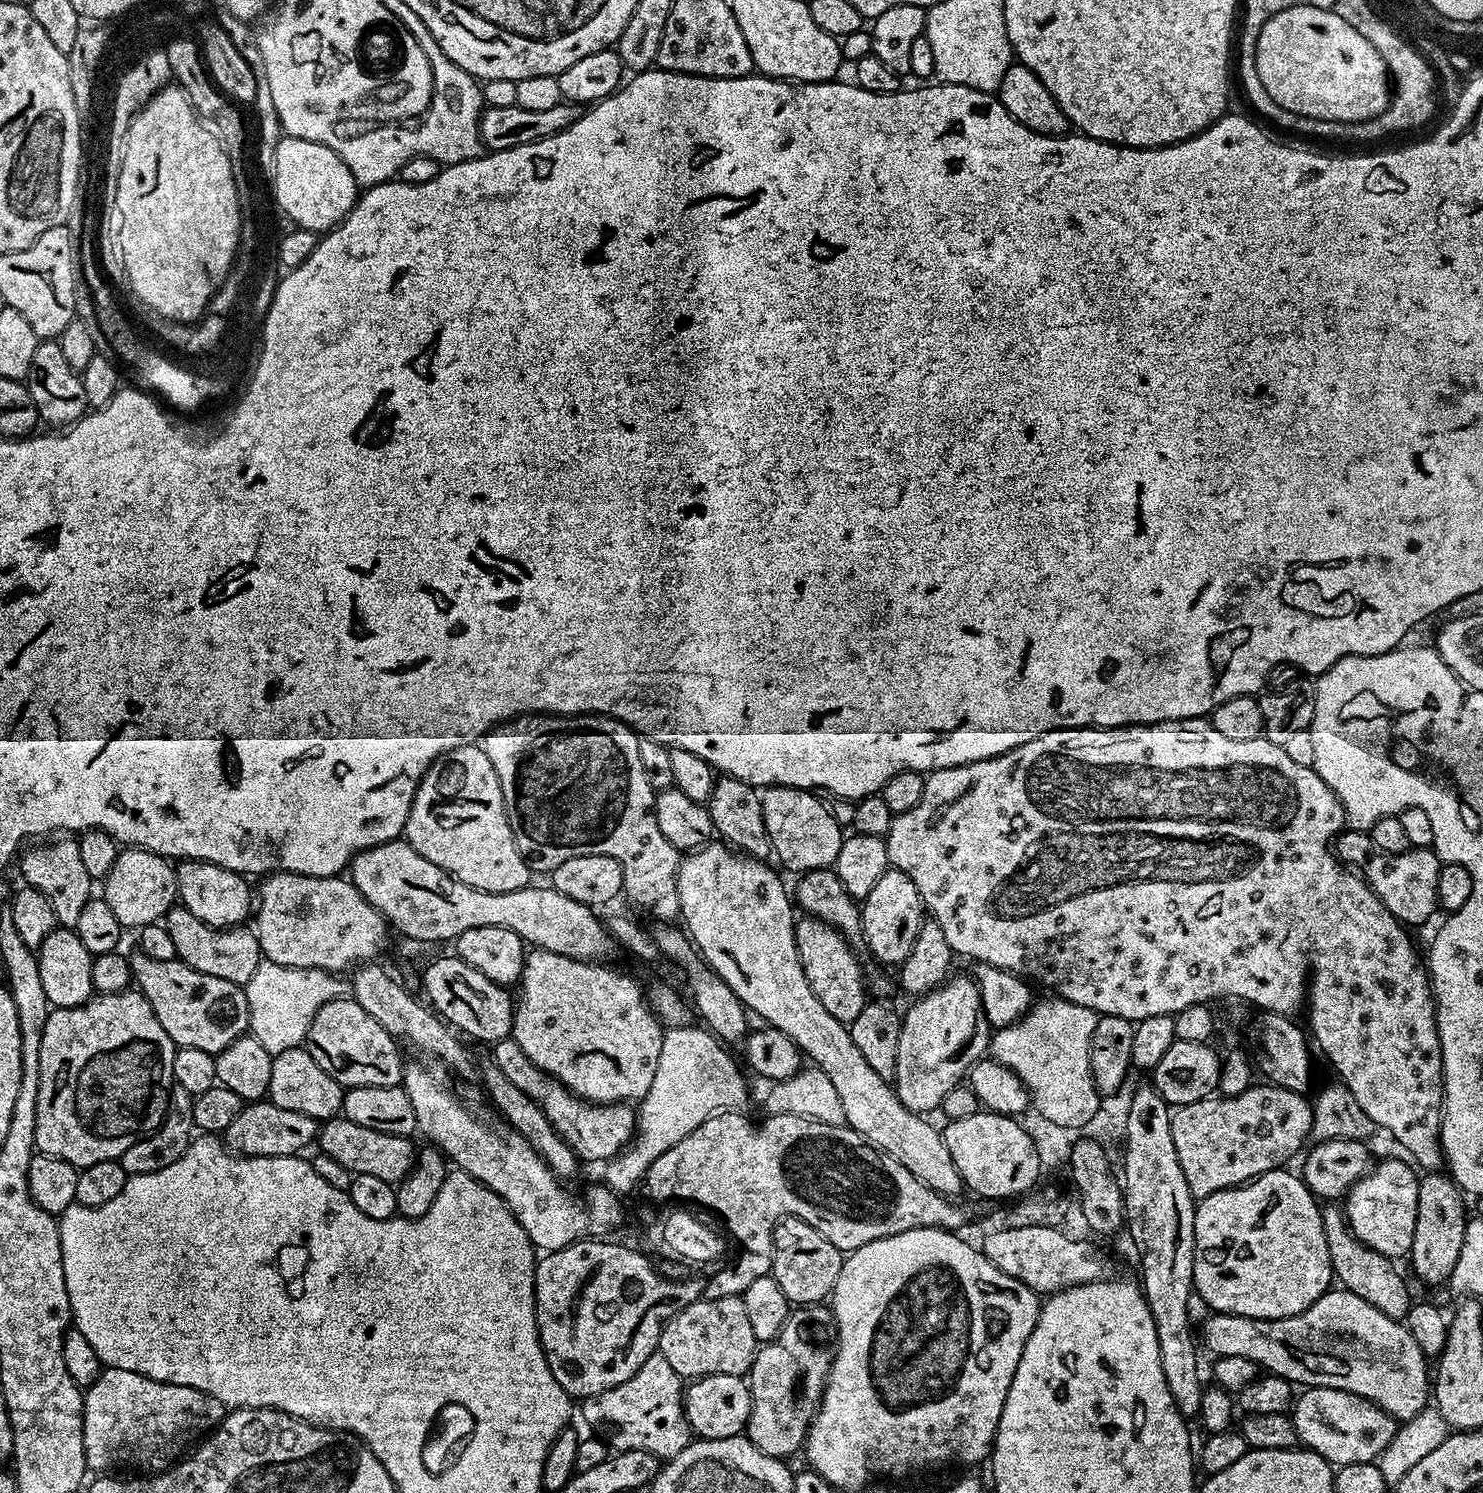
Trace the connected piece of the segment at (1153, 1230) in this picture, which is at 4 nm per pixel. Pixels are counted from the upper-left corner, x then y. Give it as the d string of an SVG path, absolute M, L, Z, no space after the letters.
M1151 1083L1139 1085L1130 1105L1130 1114L1126 1130L1122 1137L1124 1144L1124 1176L1122 1172L1122 1191L1124 1193L1124 1219L1126 1232L1132 1235L1132 1244L1140 1255L1140 1268L1144 1271L1142 1287L1144 1296L1152 1311L1152 1317L1158 1330L1158 1346L1162 1354L1162 1374L1166 1374L1166 1386L1170 1386L1170 1394L1176 1403L1176 1409L1185 1418L1196 1418L1200 1415L1202 1394L1205 1381L1200 1381L1200 1356L1196 1353L1198 1340L1192 1337L1192 1328L1188 1325L1188 1303L1194 1300L1192 1287L1192 1263L1194 1262L1194 1214L1197 1201L1190 1186L1186 1182L1186 1174L1182 1174L1182 1166L1178 1162L1178 1154L1174 1150L1174 1134L1172 1133L1172 1112L1170 1106L1158 1094Z

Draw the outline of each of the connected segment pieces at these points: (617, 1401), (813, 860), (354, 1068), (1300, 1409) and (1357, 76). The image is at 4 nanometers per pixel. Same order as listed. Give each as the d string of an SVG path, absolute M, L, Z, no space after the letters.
M657 1354L646 1358L646 1362L642 1362L642 1366L638 1370L638 1374L634 1374L634 1378L626 1378L626 1382L622 1382L622 1386L614 1386L597 1396L583 1397L584 1420L592 1427L591 1431L603 1437L613 1449L622 1452L642 1450L667 1462L672 1457L682 1454L682 1450L686 1450L686 1446L694 1439L692 1427L688 1425L688 1419L684 1413L685 1391L682 1377L674 1370L674 1366L670 1366L670 1362L666 1362L664 1356Z
M775 784L773 788L760 792L760 801L766 834L772 843L775 859L780 859L795 874L813 872L819 868L831 869L835 865L845 833L841 824L830 818L815 791Z
M339 998L326 1002L314 1015L306 1039L310 1058L330 1074L345 1089L358 1086L401 1087L405 1061L400 1061L401 1045L391 1034L382 1030L362 1006L351 998Z
M1305 1387L1301 1392L1304 1393L1295 1397L1290 1415L1303 1447L1317 1452L1333 1466L1379 1461L1398 1427L1398 1422L1389 1412L1346 1390Z
M1290 6L1290 10L1282 10L1278 14L1270 16L1268 21L1261 26L1260 33L1258 34L1256 69L1258 70L1258 78L1262 78L1262 86L1266 86L1266 94L1270 94L1270 98L1274 98L1274 102L1278 102L1278 106L1282 106L1286 110L1306 118L1329 120L1331 124L1334 122L1357 124L1363 120L1372 120L1375 116L1382 114L1386 110L1390 99L1388 68L1382 62L1378 50L1374 50L1374 46L1370 46L1370 42L1366 42L1366 38L1362 38L1362 34L1358 34L1358 30L1354 30L1354 26L1350 26L1350 22L1342 22L1342 18L1338 18L1338 14L1331 7Z

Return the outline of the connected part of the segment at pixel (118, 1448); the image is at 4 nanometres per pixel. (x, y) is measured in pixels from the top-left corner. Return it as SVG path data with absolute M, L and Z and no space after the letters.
M105 1367L98 1379L84 1392L84 1463L91 1471L93 1468L96 1474L104 1474L119 1460L134 1459L143 1450L144 1444L152 1444L153 1469L163 1470L181 1455L179 1452L183 1448L191 1449L201 1437L211 1433L225 1415L226 1405L202 1390L163 1384L137 1372Z

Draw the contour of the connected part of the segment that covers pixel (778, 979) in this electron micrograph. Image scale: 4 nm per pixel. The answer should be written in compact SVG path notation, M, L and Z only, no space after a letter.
M709 842L703 848L689 852L680 861L678 878L678 898L680 899L679 919L684 920L691 941L696 951L704 957L718 975L738 994L749 1013L761 1016L763 1023L769 1028L782 1030L808 1056L815 1067L821 1068L834 1082L838 1090L838 1098L842 1098L842 1110L847 1127L853 1128L863 1136L873 1148L879 1148L885 1156L894 1158L914 1174L926 1186L949 1198L959 1197L962 1192L962 1181L954 1166L954 1158L950 1158L950 1150L946 1150L943 1131L931 1124L931 1119L925 1118L919 1112L912 1112L896 1097L895 1087L889 1081L874 1074L870 1062L862 1058L862 1050L854 1046L851 1031L814 998L814 990L806 982L806 974L802 970L802 962L798 958L796 945L797 917L792 916L794 900L784 889L780 876L771 868L771 863L755 860L745 856L735 848L723 842Z

